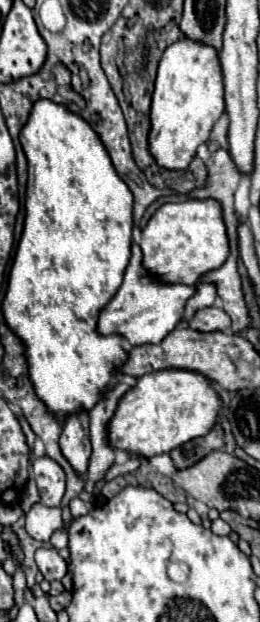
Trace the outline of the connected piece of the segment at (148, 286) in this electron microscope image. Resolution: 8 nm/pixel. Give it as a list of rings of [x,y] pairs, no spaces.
[[[132,244],[132,258],[124,272],[124,282],[118,288],[110,304],[100,312],[98,332],[100,334],[122,334],[132,346],[156,344],[162,342],[180,322],[184,314],[186,300],[196,292],[196,286],[186,284],[166,284],[152,276],[142,266],[142,250],[138,244]]]

